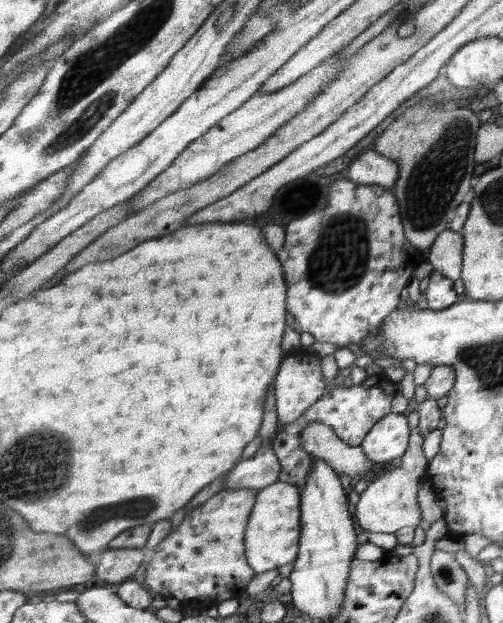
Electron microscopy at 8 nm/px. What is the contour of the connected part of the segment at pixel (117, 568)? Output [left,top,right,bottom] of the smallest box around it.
[98,548,146,586]

